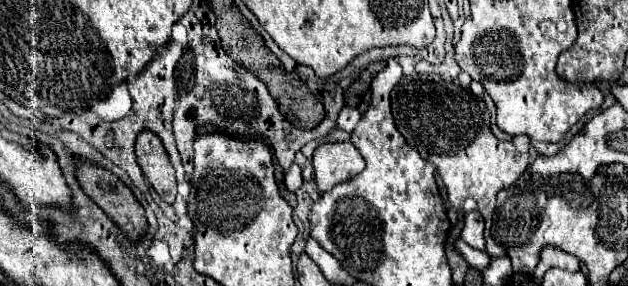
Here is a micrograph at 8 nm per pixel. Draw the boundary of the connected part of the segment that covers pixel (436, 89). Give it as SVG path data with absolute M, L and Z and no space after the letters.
M437 73L405 75L391 91L391 113L407 143L415 147L423 159L431 159L437 167L447 189L450 209L457 211L467 197L473 197L485 221L487 253L491 257L506 256L505 249L490 235L495 195L513 185L527 169L531 139L521 135L509 141L499 141L491 133L491 115L485 99L475 97L469 89L455 85L453 81L443 81Z

